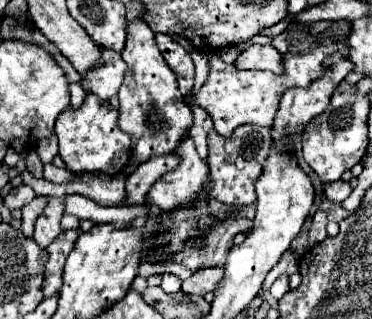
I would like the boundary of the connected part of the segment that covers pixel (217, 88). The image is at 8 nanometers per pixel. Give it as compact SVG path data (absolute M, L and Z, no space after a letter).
M346 40L344 42L320 42L320 46L312 50L312 54L304 54L304 56L284 54L282 58L284 58L286 74L282 76L276 76L272 72L260 72L260 70L240 70L232 64L223 62L219 55L212 54L209 56L210 71L206 82L202 84L198 92L194 92L192 96L186 96L186 102L192 106L204 108L214 122L214 130L222 136L230 136L234 128L242 124L272 128L282 94L294 86L304 88L310 82L314 82L314 78L324 72L322 60L334 52L342 52L344 56L348 56L348 42Z

